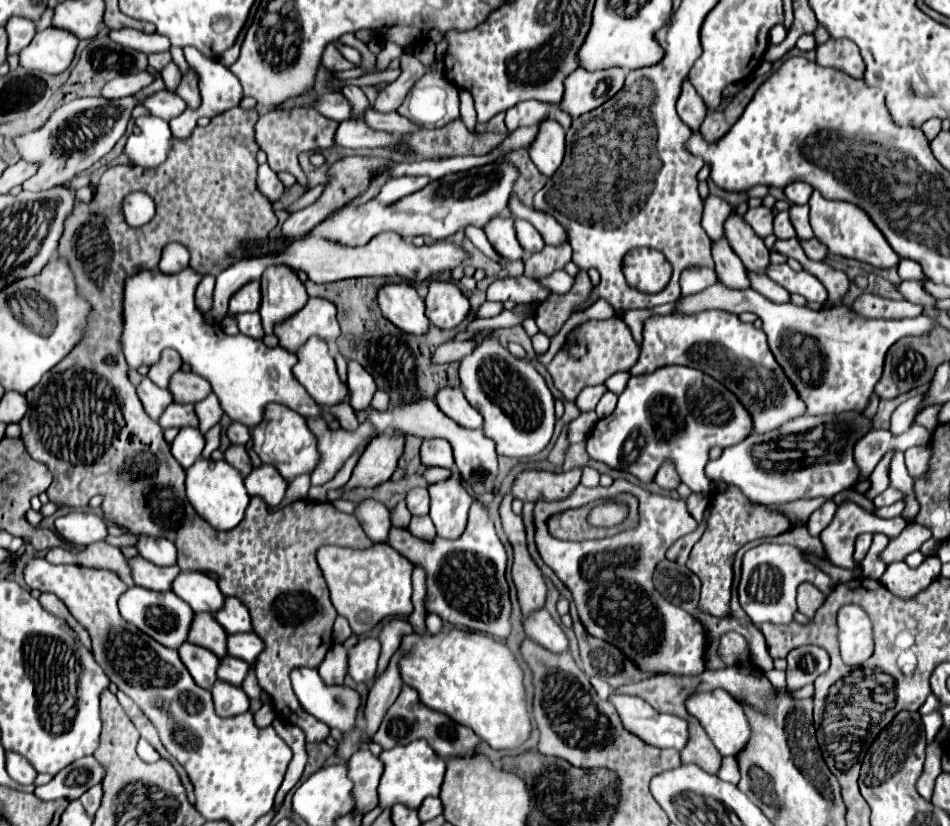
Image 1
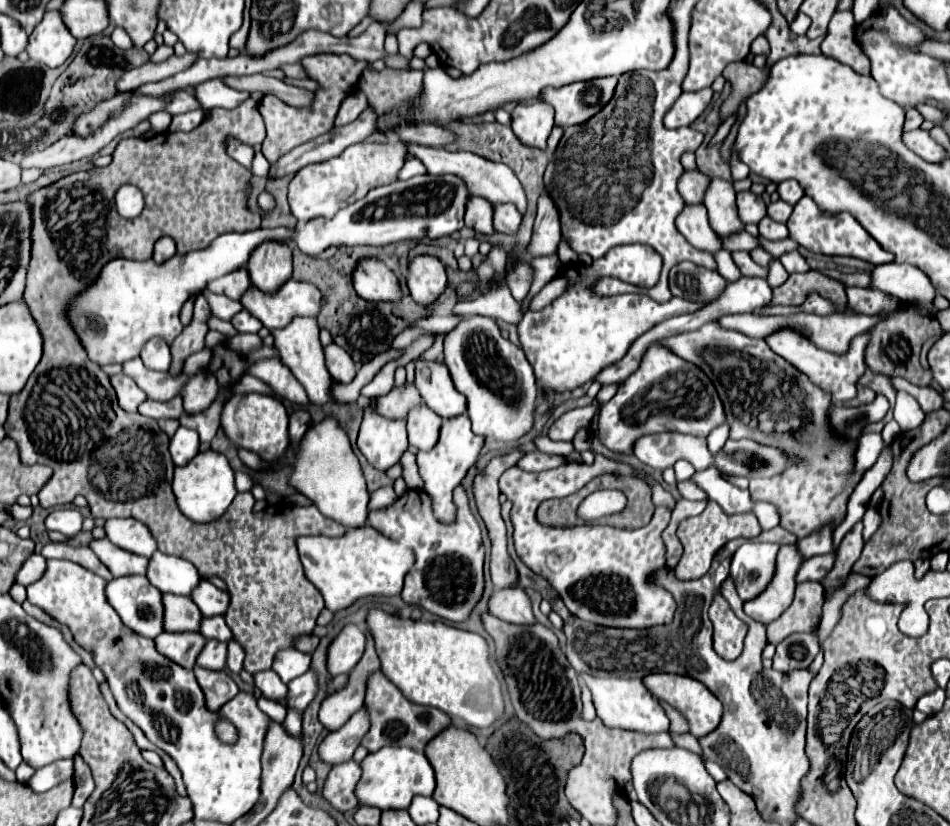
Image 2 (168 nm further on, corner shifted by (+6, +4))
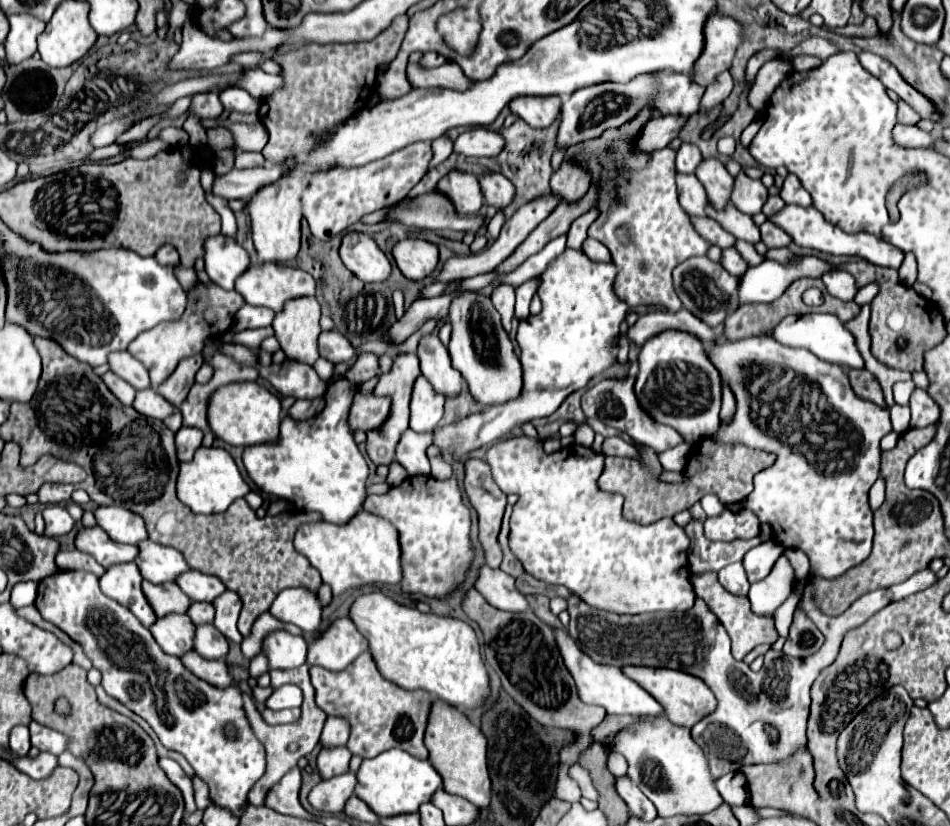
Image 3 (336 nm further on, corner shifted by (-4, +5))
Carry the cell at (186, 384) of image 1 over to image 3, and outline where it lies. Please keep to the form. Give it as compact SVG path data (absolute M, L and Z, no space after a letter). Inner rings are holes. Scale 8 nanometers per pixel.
M118 351L112 353L110 357L110 369L126 379L130 385L134 385L136 389L150 389L150 377L148 377L148 369L144 367L142 361L138 361L132 353L128 351Z

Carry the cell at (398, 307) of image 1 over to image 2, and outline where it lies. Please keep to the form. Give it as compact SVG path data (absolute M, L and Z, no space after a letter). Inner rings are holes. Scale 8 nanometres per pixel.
M364 256L352 270L352 282L364 300L400 300L400 284L392 270L374 256Z

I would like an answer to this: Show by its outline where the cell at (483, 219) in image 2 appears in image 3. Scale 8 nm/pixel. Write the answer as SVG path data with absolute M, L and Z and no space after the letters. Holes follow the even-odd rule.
M450 171L436 189L444 189L452 201L456 201L456 209L462 215L478 215L484 205L484 195L480 189L478 177L472 173L456 173Z

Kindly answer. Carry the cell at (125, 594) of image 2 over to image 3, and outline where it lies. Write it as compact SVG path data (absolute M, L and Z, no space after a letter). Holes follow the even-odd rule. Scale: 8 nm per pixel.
M136 563L108 567L100 579L100 587L110 599L128 607L144 627L152 627L156 623L158 617L142 591L142 575Z

